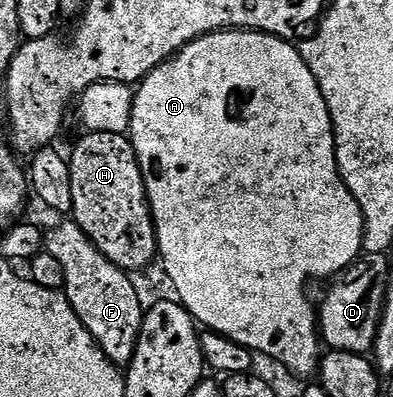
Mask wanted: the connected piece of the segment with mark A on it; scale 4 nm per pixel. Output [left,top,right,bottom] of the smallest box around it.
[128,30,366,376]

